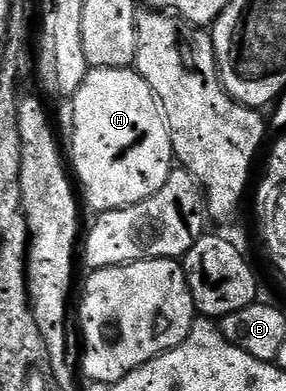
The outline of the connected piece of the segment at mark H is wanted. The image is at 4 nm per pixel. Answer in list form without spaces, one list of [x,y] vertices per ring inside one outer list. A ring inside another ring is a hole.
[[[133,67],[128,69],[90,69],[85,74],[83,83],[77,88],[76,93],[72,94],[71,101],[73,101],[73,161],[71,157],[71,169],[75,177],[75,172],[77,172],[78,178],[76,177],[76,180],[79,185],[79,180],[81,180],[81,185],[85,188],[84,204],[86,201],[93,208],[93,211],[106,213],[112,209],[131,207],[135,203],[143,203],[147,199],[151,199],[155,195],[155,191],[159,191],[163,187],[163,183],[167,183],[167,175],[175,167],[173,148],[169,138],[169,125],[165,121],[164,113],[161,112],[161,106],[157,104],[157,97],[153,94],[153,88],[137,74],[136,68]]]

